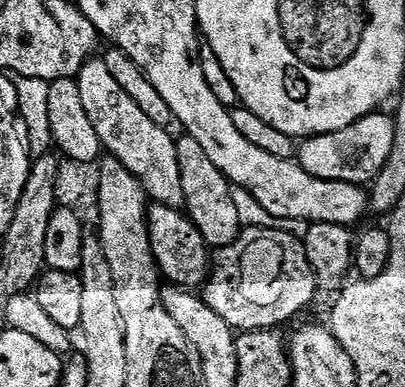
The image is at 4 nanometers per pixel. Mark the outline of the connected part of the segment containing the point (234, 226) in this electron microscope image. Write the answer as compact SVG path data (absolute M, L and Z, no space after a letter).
M181 137L176 143L176 151L188 217L198 228L198 232L202 232L209 247L219 248L235 242L242 233L242 223L234 204L234 190L228 179L222 172L218 172L218 168L214 168L214 164L210 164L210 156L202 152L202 144L198 144L198 140Z

